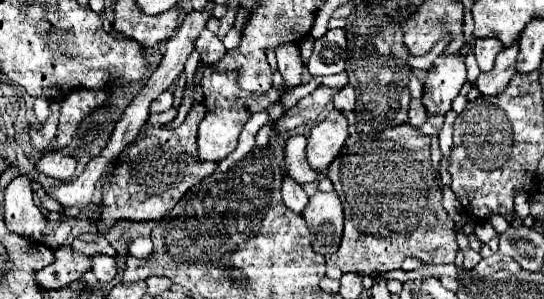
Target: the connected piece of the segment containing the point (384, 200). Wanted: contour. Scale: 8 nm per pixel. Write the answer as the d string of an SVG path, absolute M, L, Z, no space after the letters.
M402 123L400 125L400 149L390 149L390 155L394 155L394 159L350 159L350 153L348 153L348 159L346 157L340 157L340 159L332 161L332 165L328 167L328 177L334 183L334 191L338 193L338 197L340 197L340 201L344 205L344 237L342 237L342 243L338 247L338 251L334 255L328 255L326 257L326 265L338 267L344 273L346 271L348 273L352 271L352 273L376 277L376 275L382 275L382 273L400 269L402 261L408 259L408 257L418 257L424 263L454 263L456 253L460 251L460 247L456 243L456 227L454 227L454 221L448 217L446 209L442 207L442 191L436 185L436 171L434 171L432 161L430 161L430 137L428 135L420 135L418 129L412 127L410 123Z

